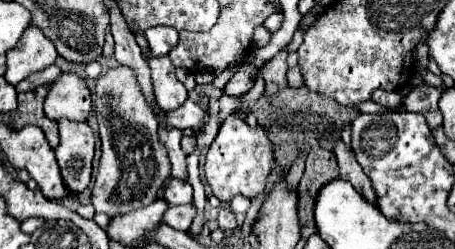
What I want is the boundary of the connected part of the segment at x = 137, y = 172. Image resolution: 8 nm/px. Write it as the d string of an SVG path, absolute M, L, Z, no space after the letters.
M128 66L112 68L96 80L94 112L100 126L102 156L96 184L92 188L92 206L96 212L104 212L114 218L116 214L124 214L130 204L152 204L158 198L164 178L170 176L170 160L166 148L158 140L156 114L144 100L138 80Z

